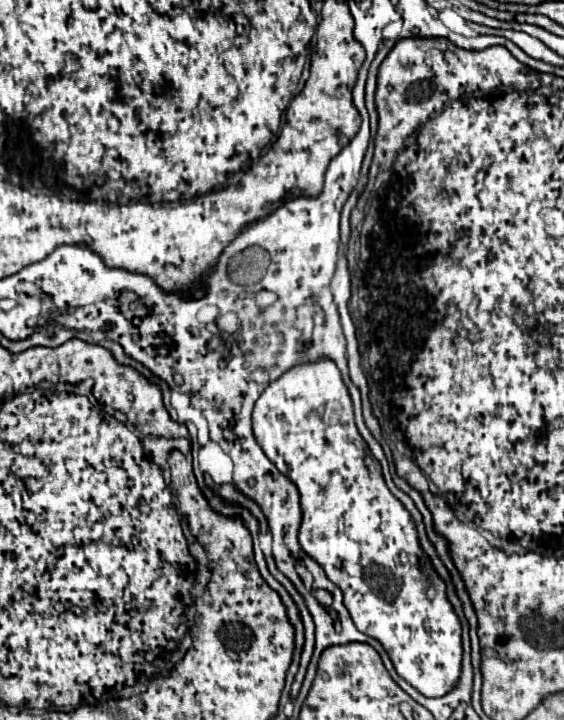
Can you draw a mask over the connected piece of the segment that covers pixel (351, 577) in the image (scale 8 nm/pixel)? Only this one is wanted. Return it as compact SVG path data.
M329 359L301 363L283 373L261 393L253 409L253 433L265 455L287 475L301 495L299 545L315 559L327 577L343 591L343 603L359 631L375 637L389 653L395 671L427 697L439 697L455 687L461 667L461 623L445 593L427 595L429 581L419 569L417 555L423 555L415 525L405 507L387 489L379 461L363 443L355 421L351 397Z

